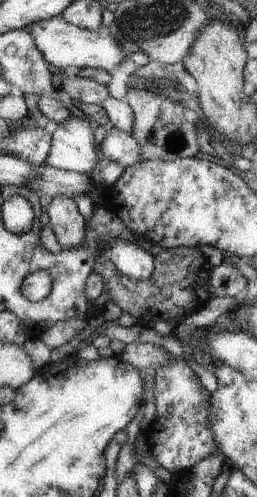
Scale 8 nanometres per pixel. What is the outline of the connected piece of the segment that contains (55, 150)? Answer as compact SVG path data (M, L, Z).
M73 116L57 123L55 132L51 134L51 149L45 163L66 171L91 175L100 152L94 139L94 128L95 125L88 119Z

